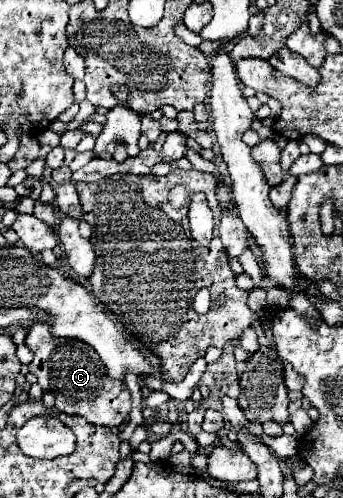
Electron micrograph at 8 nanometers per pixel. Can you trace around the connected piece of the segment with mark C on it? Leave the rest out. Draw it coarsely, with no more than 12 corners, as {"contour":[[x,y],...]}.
{"contour":[[32,323],[28,365],[56,409],[118,427],[130,393],[98,353]]}

